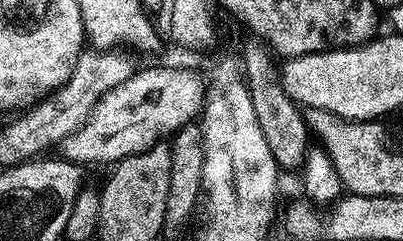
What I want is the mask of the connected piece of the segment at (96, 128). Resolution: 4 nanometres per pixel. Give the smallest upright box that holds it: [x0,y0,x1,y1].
[60,66,205,162]

